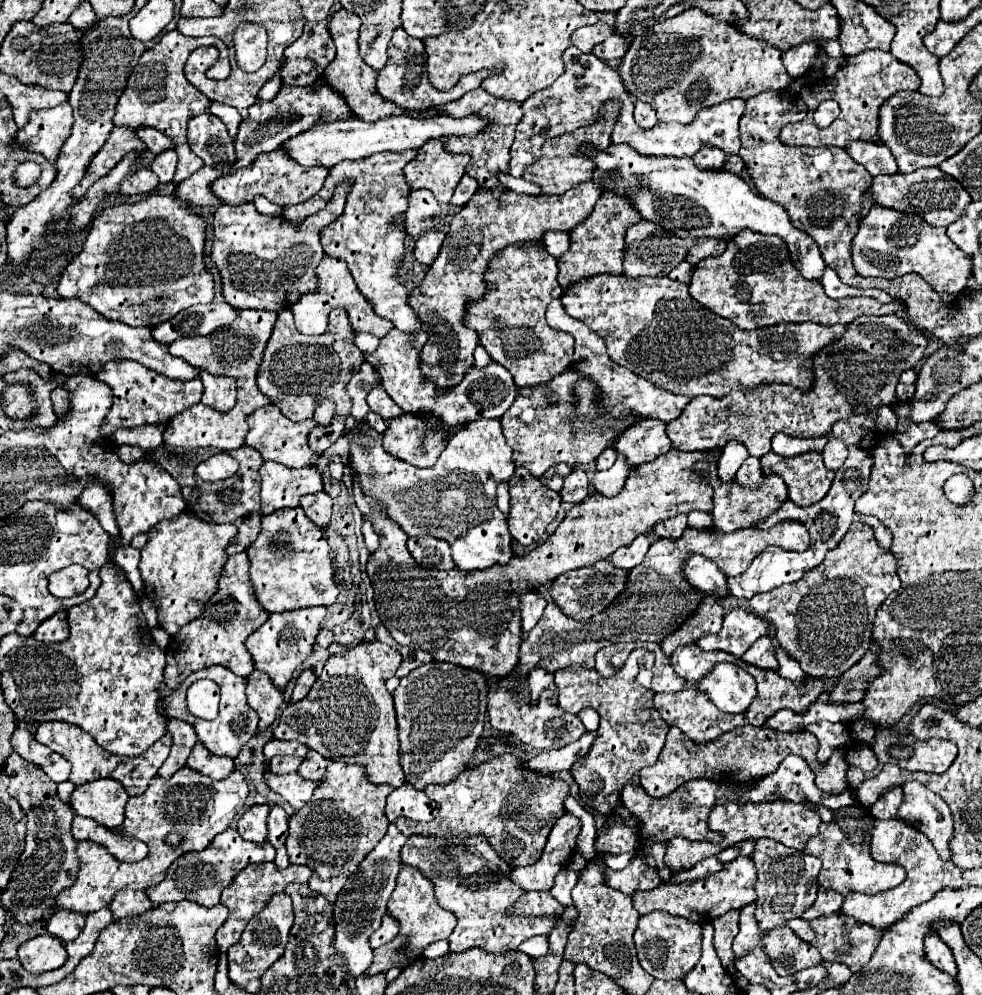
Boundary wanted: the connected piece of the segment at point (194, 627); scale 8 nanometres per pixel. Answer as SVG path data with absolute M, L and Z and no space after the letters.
M245 552L235 554L227 560L223 574L219 578L219 590L215 594L215 598L211 598L211 602L207 602L205 612L201 618L189 622L187 626L183 626L173 638L171 638L171 646L167 646L167 668L165 668L165 680L161 684L161 698L165 698L165 694L169 694L171 690L175 690L175 686L179 682L183 682L189 674L219 664L229 668L233 674L237 676L249 676L255 666L251 662L251 656L247 654L245 648L245 640L247 636L259 628L269 614L259 606L259 600L255 596L251 578L249 578L249 556Z

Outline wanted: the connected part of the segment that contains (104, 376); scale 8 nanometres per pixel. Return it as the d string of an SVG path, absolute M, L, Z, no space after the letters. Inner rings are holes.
M111 360L107 362L95 376L99 382L107 384L113 392L113 406L105 416L99 434L103 438L111 438L119 428L137 428L145 424L167 424L171 418L185 408L199 404L203 394L203 384L199 378L193 380L171 380L163 374L151 372L149 368L133 362L133 360Z

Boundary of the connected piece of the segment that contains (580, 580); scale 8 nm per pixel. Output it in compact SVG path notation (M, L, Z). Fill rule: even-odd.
M603 560L603 562L597 562L597 566L579 568L579 570L573 570L571 574L561 574L551 584L549 594L565 616L575 618L575 620L589 620L591 616L599 614L603 608L607 608L615 600L615 596L623 590L627 582L627 574L629 570L613 568L609 560Z

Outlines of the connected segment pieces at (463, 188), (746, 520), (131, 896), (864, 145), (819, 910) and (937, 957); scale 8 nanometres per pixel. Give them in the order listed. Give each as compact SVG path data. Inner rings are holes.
M463 176L461 178L461 182L457 184L457 188L455 188L455 192L453 192L453 198L451 198L451 206L457 206L457 208L461 208L461 206L465 206L469 200L471 200L471 196L477 192L477 182L475 182L475 178L471 178L471 176Z
M699 466L699 470L707 470L707 480L713 484L715 498L713 498L713 526L723 532L735 532L739 528L749 528L755 522L761 522L767 514L777 510L787 500L787 486L777 476L765 476L767 482L763 482L763 490L743 490L743 486L735 486L735 480L729 484L721 484L719 478L715 478L715 466Z
M121 890L119 894L115 894L115 898L111 900L111 904L107 906L113 914L113 920L121 920L125 916L137 916L143 914L145 910L151 910L151 902L147 902L145 892L139 890Z
M851 142L847 146L847 152L851 154L851 158L855 162L865 166L871 176L899 172L895 156L891 154L891 150L885 144L883 146L871 146L871 142Z
M819 886L817 890L817 902L815 906L811 906L811 910L807 910L807 914L803 916L805 920L815 920L815 918L821 918L829 912L837 912L843 904L843 896L831 888L823 888Z
M927 934L925 938L925 952L931 964L935 964L939 970L947 972L949 976L957 976L957 964L953 960L953 954L949 946L935 934Z

